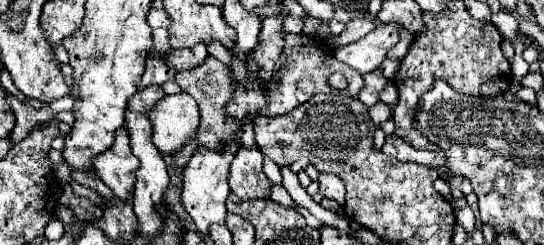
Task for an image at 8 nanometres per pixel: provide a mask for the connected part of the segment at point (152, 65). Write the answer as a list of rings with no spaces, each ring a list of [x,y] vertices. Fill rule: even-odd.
[[[149,58],[149,60],[147,60],[145,74],[143,74],[143,86],[149,86],[149,84],[163,84],[163,82],[167,82],[167,80],[173,80],[175,74],[177,74],[177,70],[171,68],[165,60]]]

